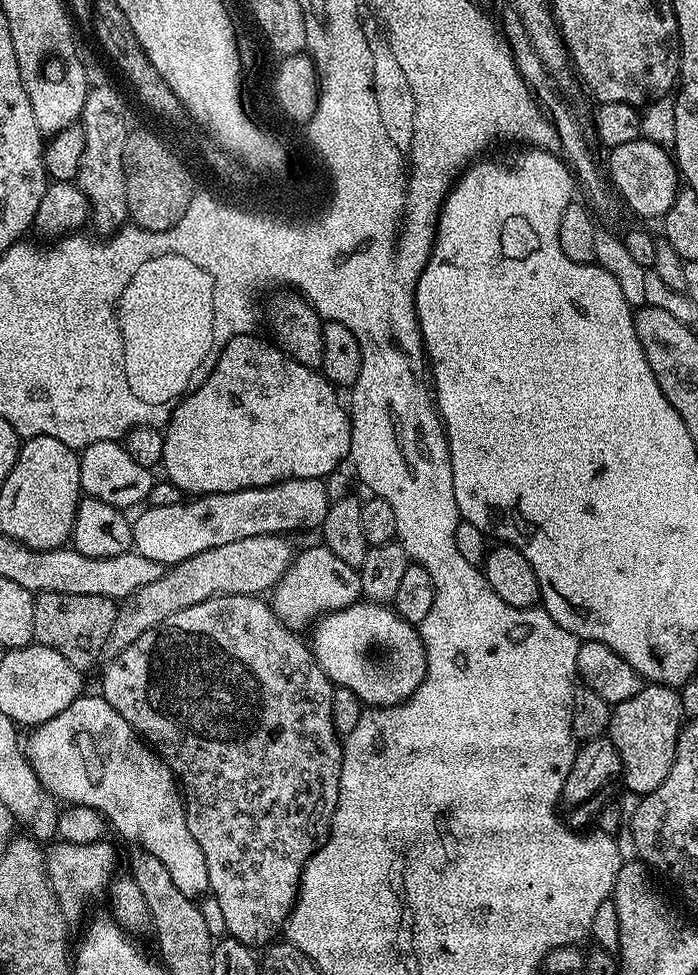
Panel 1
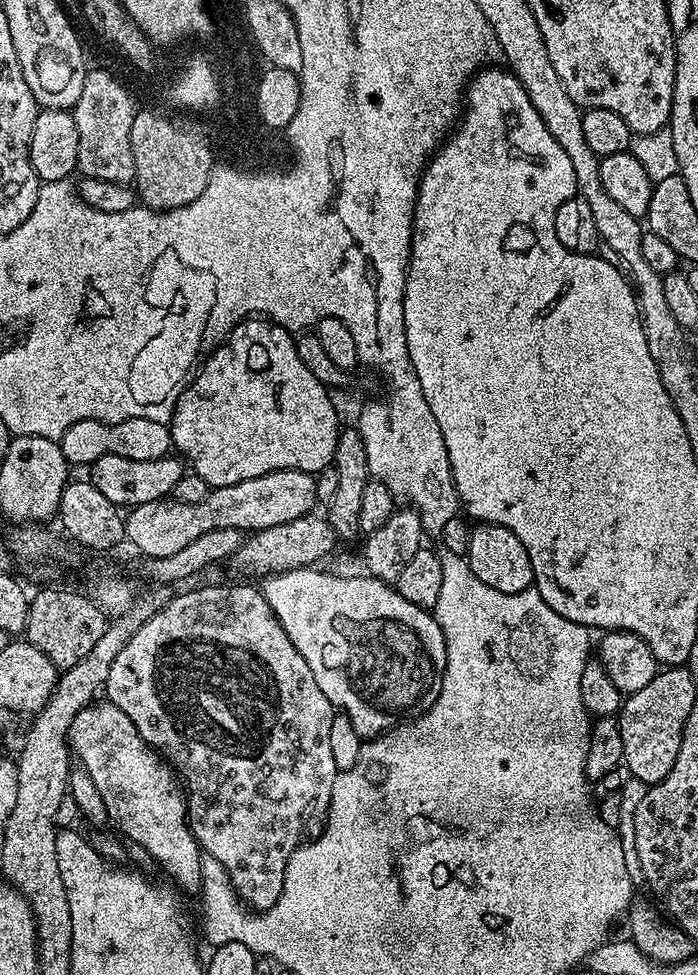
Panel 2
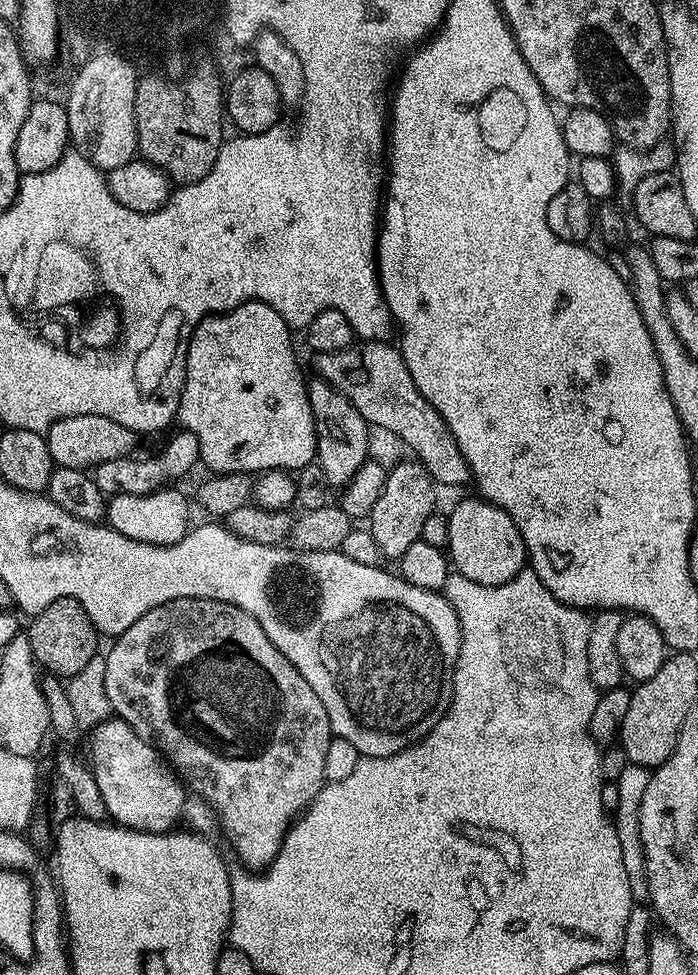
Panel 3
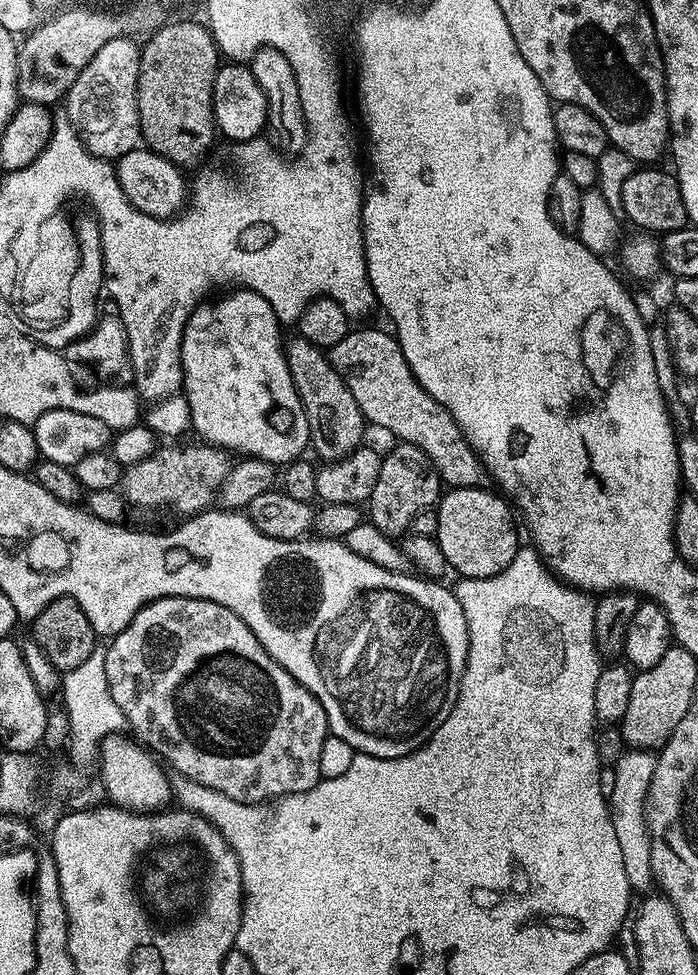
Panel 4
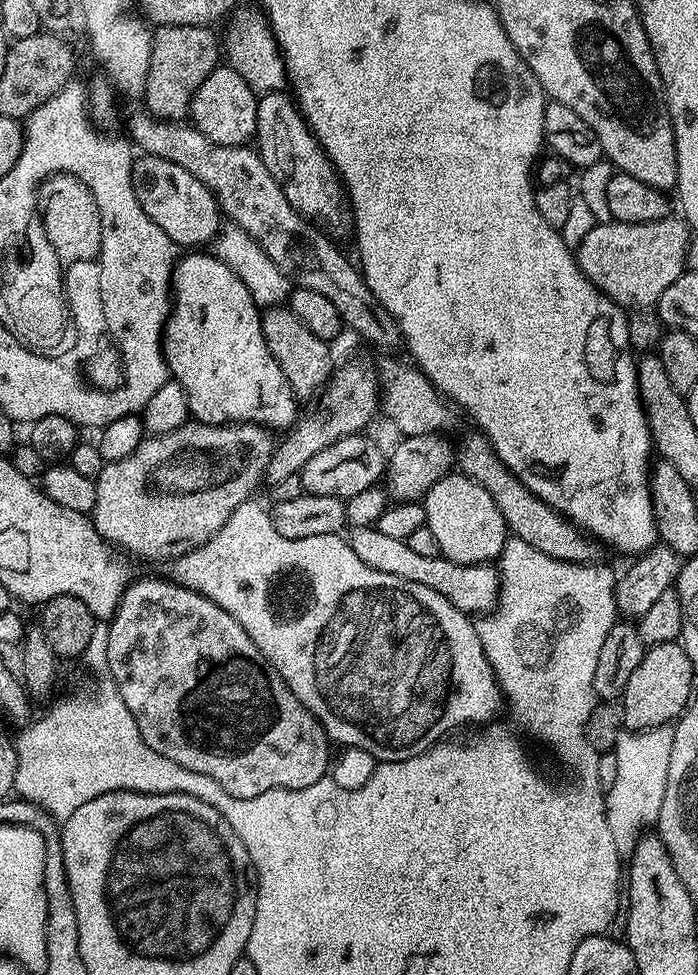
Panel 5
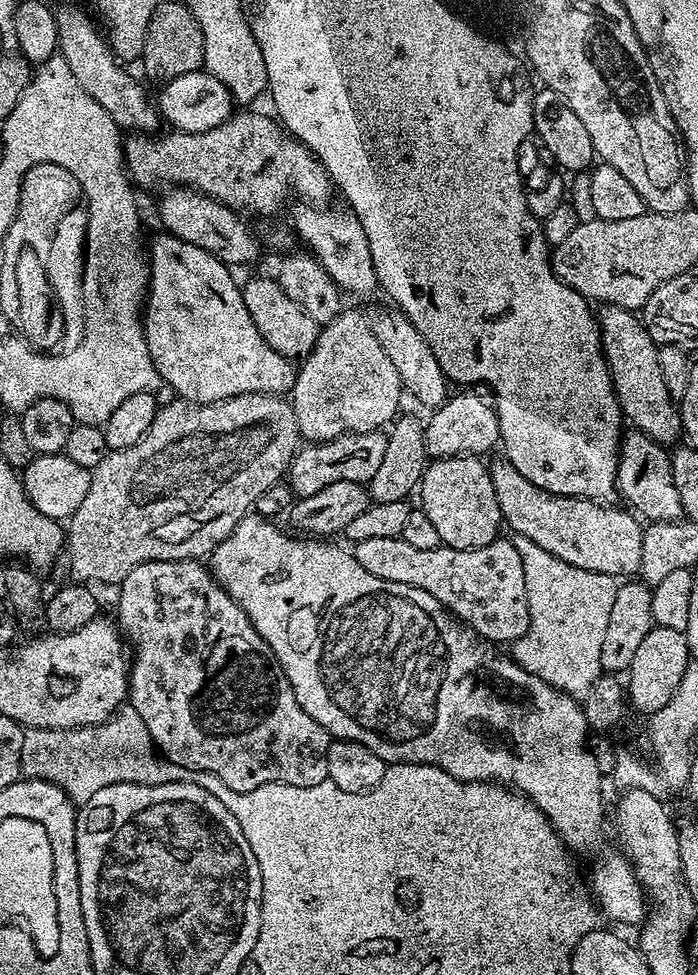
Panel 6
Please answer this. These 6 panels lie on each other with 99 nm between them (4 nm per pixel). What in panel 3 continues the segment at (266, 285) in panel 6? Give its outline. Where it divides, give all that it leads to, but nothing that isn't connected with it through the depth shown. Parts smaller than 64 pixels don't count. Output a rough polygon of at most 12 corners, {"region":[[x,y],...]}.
{"region":[[307,381],[315,463],[343,489],[370,458],[370,425],[333,384]]}

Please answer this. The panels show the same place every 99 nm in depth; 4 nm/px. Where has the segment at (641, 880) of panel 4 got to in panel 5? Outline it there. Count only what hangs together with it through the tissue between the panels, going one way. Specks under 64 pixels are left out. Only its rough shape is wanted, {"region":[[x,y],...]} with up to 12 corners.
{"region":[[671,727],[624,730],[604,793],[614,847],[631,858],[653,827]]}

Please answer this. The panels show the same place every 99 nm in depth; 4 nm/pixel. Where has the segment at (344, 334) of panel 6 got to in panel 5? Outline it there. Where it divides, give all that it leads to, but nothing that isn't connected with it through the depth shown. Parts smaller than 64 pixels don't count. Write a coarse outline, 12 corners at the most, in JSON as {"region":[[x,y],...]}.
{"region":[[360,360],[335,369],[316,409],[287,429],[269,485],[354,436],[380,408],[378,376]]}

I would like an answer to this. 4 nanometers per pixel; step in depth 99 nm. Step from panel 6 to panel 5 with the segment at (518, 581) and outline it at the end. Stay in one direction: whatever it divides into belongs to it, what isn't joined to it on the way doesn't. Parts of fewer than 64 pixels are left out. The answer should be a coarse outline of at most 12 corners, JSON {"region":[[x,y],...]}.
{"region":[[376,527],[352,528],[354,554],[418,582],[465,614],[500,599],[492,564],[425,558]]}

